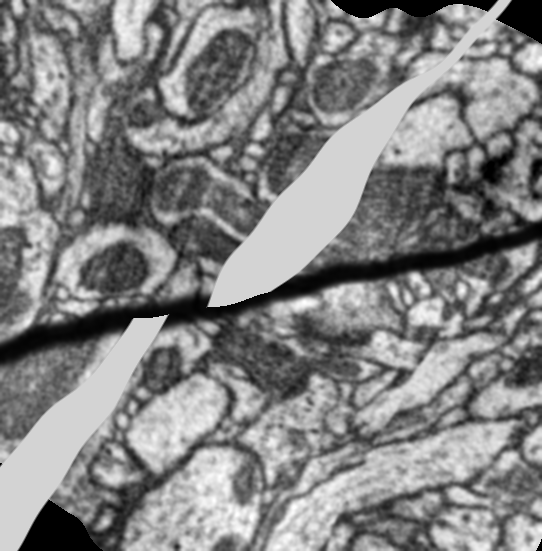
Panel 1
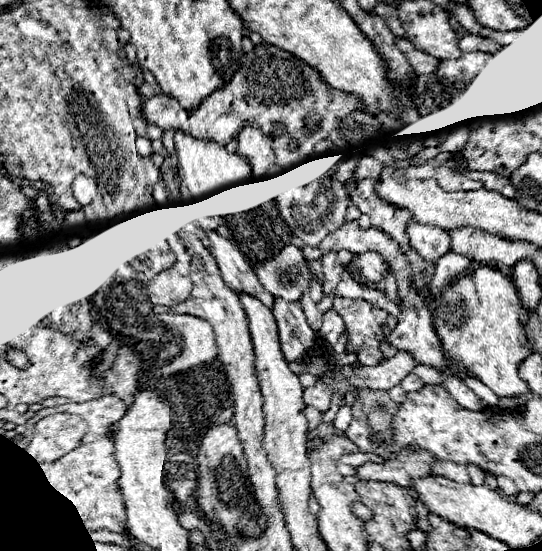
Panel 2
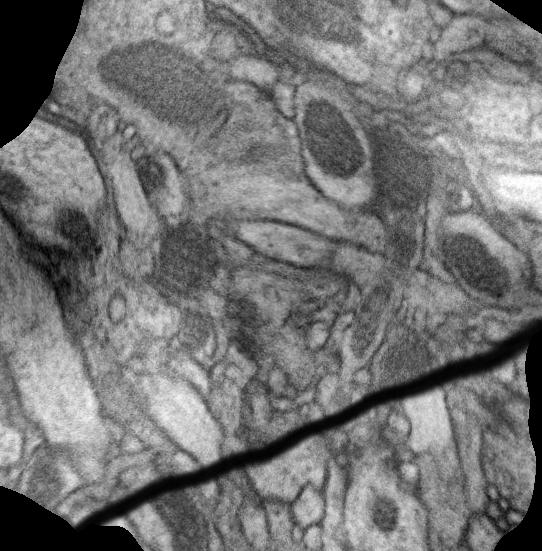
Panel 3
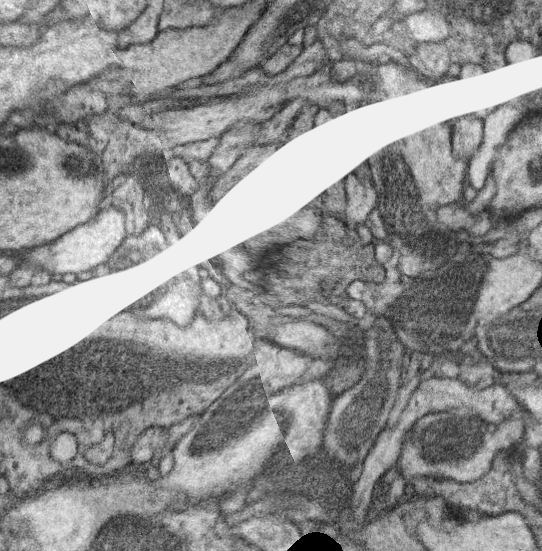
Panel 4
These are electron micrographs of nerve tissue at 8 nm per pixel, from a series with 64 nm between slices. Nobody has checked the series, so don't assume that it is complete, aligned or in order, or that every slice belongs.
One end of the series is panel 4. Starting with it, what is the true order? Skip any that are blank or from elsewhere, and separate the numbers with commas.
4, 1, 3, 2

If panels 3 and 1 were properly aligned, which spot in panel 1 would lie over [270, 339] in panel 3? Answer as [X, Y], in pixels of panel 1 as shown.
[348, 310]

